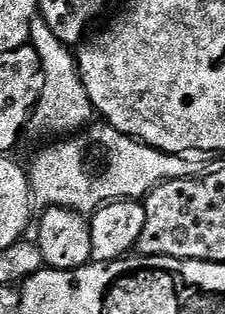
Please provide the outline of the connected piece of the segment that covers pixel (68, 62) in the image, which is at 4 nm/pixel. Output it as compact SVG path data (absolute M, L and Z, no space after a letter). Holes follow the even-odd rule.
M37 17L29 25L29 43L39 53L45 85L31 116L31 127L41 135L49 137L68 137L90 126L95 112L93 102L87 97L87 89L81 80L74 52L47 29L47 21ZM90 118L90 119L89 119Z

